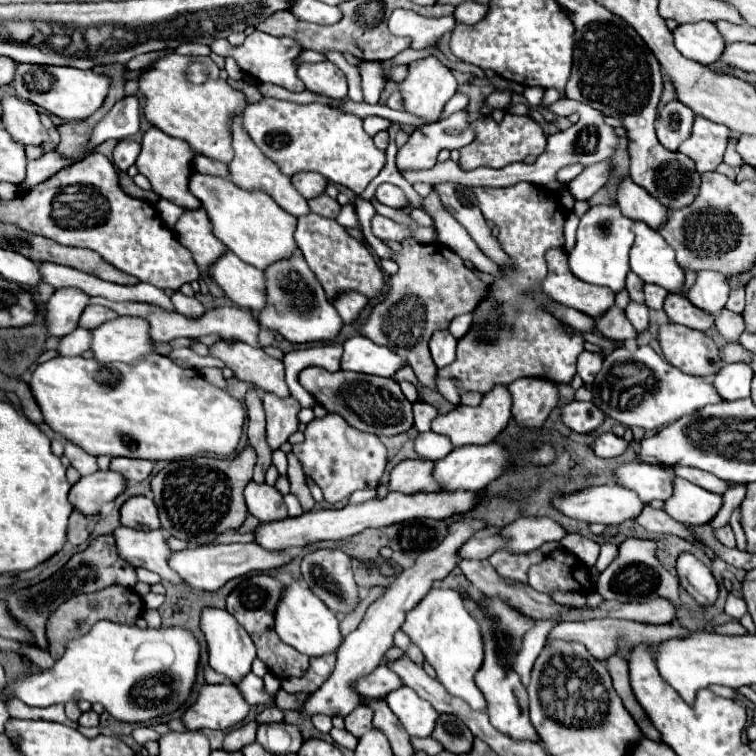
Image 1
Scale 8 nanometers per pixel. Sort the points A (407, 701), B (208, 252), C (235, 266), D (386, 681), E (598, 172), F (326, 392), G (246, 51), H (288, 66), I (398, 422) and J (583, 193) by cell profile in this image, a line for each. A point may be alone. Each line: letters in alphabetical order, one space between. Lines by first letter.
A
B
C
D
E J
F I
G H

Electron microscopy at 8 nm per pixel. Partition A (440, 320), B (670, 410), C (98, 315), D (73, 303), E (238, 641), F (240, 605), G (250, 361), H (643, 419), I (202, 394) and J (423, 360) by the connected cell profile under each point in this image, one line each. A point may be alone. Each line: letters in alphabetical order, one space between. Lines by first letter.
A J
B H
C
D
E
F
G
I

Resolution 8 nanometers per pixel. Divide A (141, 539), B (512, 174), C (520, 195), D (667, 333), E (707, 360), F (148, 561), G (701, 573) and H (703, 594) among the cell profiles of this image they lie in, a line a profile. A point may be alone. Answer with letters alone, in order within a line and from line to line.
A F
B
C
D E
G H

